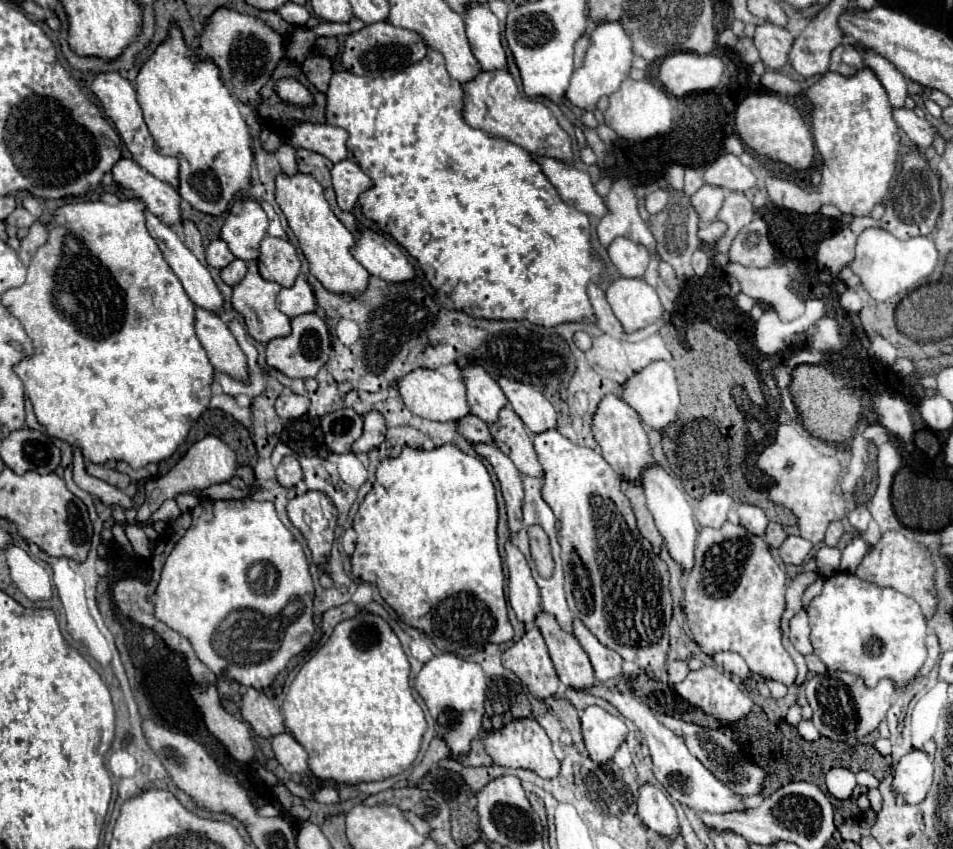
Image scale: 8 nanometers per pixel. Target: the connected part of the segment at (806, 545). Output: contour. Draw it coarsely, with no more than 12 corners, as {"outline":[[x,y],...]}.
{"outline":[[788,536],[778,548],[784,564],[802,564],[810,540]]}

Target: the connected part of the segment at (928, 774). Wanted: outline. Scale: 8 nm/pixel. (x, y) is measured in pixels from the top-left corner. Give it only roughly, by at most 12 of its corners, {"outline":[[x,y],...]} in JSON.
{"outline":[[912,750],[894,768],[892,792],[918,804],[934,776],[932,760]]}

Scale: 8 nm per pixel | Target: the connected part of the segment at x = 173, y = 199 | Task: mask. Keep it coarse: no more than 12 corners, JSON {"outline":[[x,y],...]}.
{"outline":[[122,158],[114,182],[166,226],[182,220],[180,194]]}

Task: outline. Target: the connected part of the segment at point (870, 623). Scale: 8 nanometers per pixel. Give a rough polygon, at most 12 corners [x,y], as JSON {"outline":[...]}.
{"outline":[[834,572],[810,602],[828,670],[902,686],[926,620],[894,588]]}

